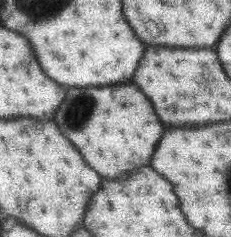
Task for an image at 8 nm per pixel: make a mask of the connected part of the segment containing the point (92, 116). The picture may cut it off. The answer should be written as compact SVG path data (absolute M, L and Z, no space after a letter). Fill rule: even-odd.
M127 83L67 89L65 103L57 107L53 119L57 119L61 131L81 147L81 155L85 155L85 159L89 159L89 163L93 163L107 179L121 179L129 171L149 165L149 157L163 133L163 125L149 99L135 85Z

